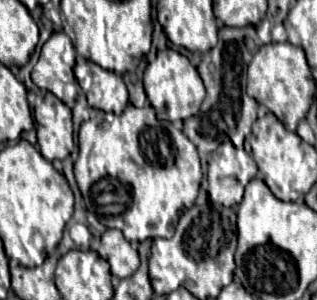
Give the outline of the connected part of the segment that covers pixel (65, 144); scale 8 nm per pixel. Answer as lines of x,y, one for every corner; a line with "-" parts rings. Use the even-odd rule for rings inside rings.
46,92
40,106
34,108
36,124
38,124
38,146
46,160
64,160
75,148
72,110
60,102
54,94

